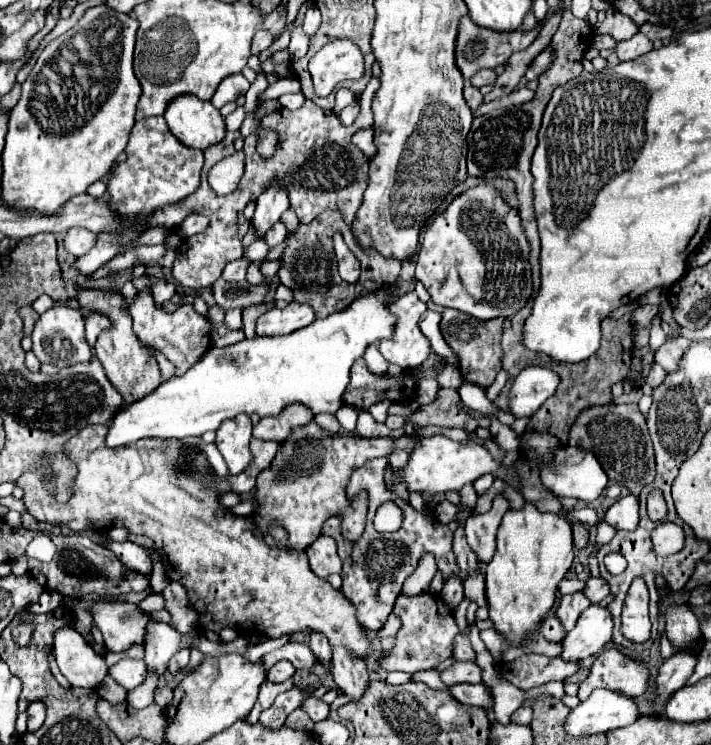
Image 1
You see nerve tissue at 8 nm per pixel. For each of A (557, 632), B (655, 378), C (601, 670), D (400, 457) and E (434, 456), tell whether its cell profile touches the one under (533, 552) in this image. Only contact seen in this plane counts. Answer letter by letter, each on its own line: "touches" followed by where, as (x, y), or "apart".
A: touches (542, 621)
B: apart
C: apart
D: apart
E: apart

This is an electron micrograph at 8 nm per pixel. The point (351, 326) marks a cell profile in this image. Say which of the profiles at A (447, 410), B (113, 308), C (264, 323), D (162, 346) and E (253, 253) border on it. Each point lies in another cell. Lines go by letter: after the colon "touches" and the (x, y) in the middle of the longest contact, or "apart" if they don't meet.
A: apart
B: touches (144, 396)
C: touches (285, 334)
D: touches (195, 363)
E: apart

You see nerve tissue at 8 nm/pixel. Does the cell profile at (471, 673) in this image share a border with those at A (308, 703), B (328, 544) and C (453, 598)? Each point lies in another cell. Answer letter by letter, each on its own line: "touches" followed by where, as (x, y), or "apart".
A: apart
B: apart
C: apart

